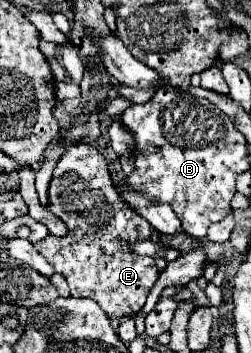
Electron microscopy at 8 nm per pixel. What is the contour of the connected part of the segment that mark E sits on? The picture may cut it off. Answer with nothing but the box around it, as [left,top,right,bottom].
[34,144,158,320]

